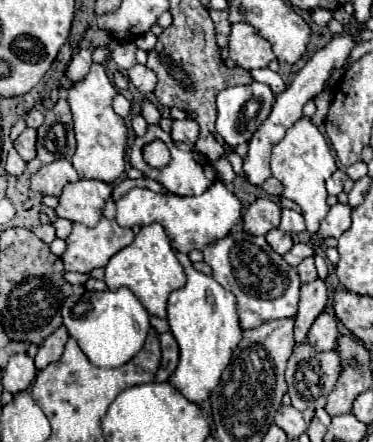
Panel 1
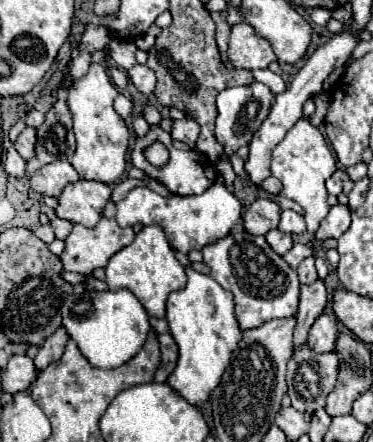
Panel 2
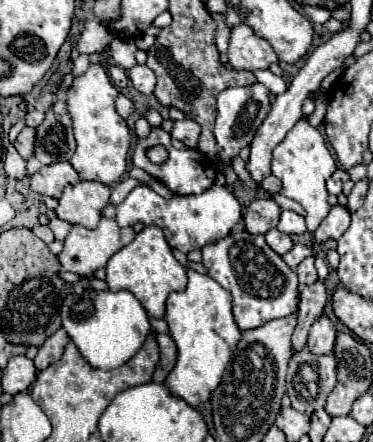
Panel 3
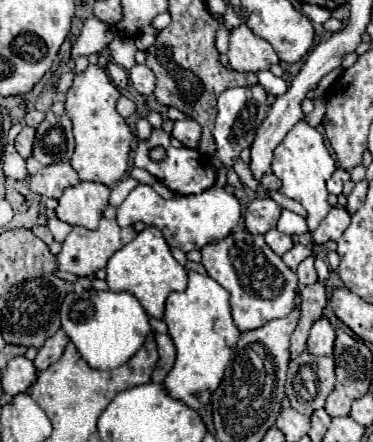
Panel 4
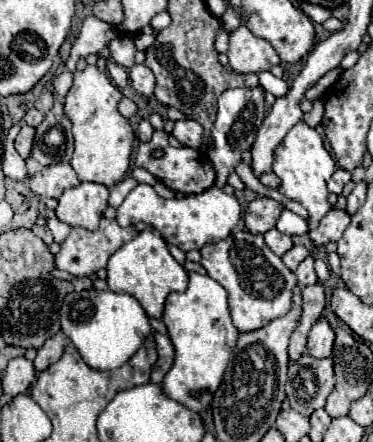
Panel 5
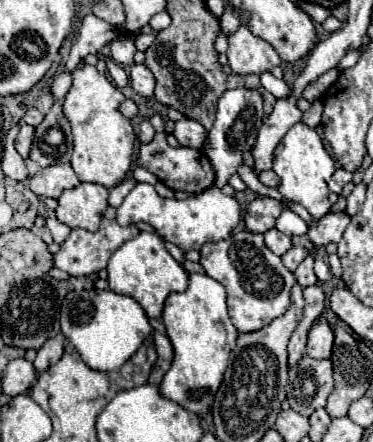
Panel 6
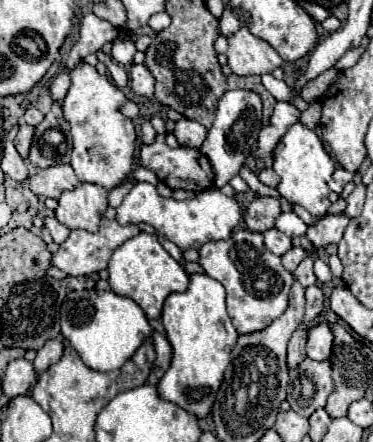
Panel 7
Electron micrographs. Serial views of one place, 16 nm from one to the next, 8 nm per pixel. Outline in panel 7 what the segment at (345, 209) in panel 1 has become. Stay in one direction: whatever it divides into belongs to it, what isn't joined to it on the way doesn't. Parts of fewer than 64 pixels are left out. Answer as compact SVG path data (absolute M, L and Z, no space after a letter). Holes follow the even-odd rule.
M344 214L324 216L322 220L308 226L306 236L316 248L326 248L328 244L338 244L342 240L342 234L344 234L348 222L350 220Z

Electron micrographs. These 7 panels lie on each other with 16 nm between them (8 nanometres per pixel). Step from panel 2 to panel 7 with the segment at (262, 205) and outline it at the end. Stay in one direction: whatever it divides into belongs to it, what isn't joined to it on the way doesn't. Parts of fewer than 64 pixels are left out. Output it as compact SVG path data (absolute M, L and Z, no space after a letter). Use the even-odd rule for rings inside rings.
M258 196L250 202L244 222L252 232L266 232L274 228L276 218L282 214L278 198L272 196Z

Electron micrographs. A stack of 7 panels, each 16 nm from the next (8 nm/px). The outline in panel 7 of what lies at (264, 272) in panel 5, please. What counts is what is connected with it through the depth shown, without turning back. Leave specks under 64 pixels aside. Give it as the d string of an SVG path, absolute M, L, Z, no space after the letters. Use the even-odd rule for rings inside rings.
M238 230L228 240L204 244L200 248L198 264L210 278L218 280L226 288L228 314L238 334L264 330L288 308L288 292L294 276L282 266L278 256L264 248L260 232Z

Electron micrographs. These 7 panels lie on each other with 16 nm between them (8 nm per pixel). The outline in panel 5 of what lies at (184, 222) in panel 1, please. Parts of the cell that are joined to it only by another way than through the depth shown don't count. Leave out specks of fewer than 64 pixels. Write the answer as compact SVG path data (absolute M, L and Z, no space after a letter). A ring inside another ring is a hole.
M138 184L120 204L118 208L118 224L120 226L132 226L138 222L146 222L152 228L156 228L166 242L178 246L182 252L188 250L200 250L208 242L224 240L230 236L232 228L240 222L240 204L234 196L224 194L218 186L212 186L204 190L202 194L188 196L188 198L162 198L156 194L156 190L150 184Z

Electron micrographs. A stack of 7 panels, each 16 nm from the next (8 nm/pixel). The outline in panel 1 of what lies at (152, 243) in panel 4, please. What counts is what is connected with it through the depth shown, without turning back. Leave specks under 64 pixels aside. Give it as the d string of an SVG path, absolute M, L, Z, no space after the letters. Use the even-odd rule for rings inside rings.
M148 224L142 226L142 230L136 234L134 242L120 252L116 252L110 262L106 264L106 278L110 290L128 288L132 294L142 302L142 306L148 310L150 316L166 318L166 302L170 292L182 288L186 284L184 268L180 266L176 252L170 246L170 240L160 224Z

